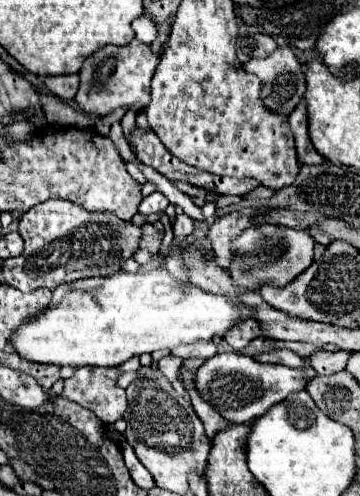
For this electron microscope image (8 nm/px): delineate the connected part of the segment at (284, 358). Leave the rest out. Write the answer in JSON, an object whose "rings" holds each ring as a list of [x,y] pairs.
{"rings":[[[283,348],[283,350],[273,350],[269,354],[255,356],[259,362],[269,362],[269,364],[285,364],[285,366],[303,366],[303,358],[299,358],[295,352]]]}

